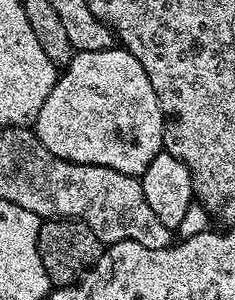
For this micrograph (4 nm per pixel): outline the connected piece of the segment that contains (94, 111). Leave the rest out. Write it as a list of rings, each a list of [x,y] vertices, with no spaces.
[[[116,47],[73,54],[57,78],[54,89],[50,89],[50,97],[46,97],[38,113],[34,130],[42,145],[59,159],[68,159],[71,163],[93,163],[137,177],[143,175],[146,165],[150,165],[150,161],[164,150],[164,114],[154,93],[154,85],[150,85],[146,69],[138,65],[132,54]]]

